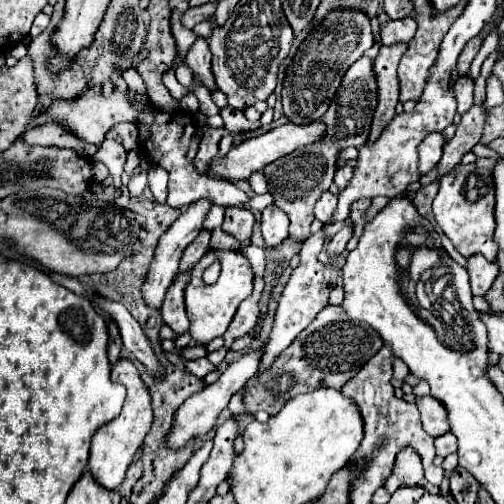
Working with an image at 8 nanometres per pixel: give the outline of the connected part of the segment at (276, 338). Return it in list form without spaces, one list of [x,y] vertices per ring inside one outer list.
[[[322,228],[322,230],[314,232],[302,244],[300,266],[294,268],[294,272],[290,276],[290,282],[286,284],[286,288],[282,292],[282,298],[280,298],[280,304],[278,304],[278,310],[276,310],[276,318],[274,318],[274,326],[272,326],[268,344],[262,350],[260,368],[258,368],[258,372],[256,372],[254,378],[258,378],[264,370],[268,370],[274,364],[274,360],[282,354],[282,350],[286,350],[290,346],[290,342],[294,342],[294,338],[298,336],[298,332],[302,332],[314,320],[314,314],[318,314],[318,310],[322,310],[322,306],[328,304],[328,294],[336,286],[340,270],[336,270],[332,264],[322,264],[318,260],[318,254],[320,254],[324,242],[326,242],[326,234],[324,234],[324,228]]]

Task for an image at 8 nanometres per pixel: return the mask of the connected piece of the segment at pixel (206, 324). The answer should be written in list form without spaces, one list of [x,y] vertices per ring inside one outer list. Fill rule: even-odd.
[[[214,250],[206,252],[200,258],[200,262],[194,266],[192,280],[190,280],[186,294],[184,294],[192,338],[198,344],[208,344],[214,338],[224,336],[228,324],[232,322],[232,318],[236,314],[236,308],[240,306],[242,300],[246,300],[252,294],[252,288],[254,288],[254,274],[252,274],[248,260],[240,252],[214,252]],[[214,260],[220,262],[222,270],[220,270],[220,276],[214,284],[206,284],[202,280],[202,274],[210,264],[214,264]]]

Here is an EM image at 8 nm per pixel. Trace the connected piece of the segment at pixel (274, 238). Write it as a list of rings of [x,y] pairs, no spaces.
[[[270,204],[262,212],[262,236],[266,246],[278,246],[288,238],[288,216],[276,204]]]

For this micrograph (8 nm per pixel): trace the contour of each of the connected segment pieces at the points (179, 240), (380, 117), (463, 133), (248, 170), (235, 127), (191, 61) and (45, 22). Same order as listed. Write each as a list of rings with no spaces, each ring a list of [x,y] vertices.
[[[200,198],[200,200],[196,200],[194,204],[190,204],[184,212],[182,212],[182,216],[168,228],[168,232],[166,234],[162,234],[162,238],[160,238],[160,242],[158,242],[158,248],[156,248],[156,258],[154,258],[154,262],[152,262],[152,266],[150,266],[150,274],[146,276],[146,282],[144,282],[144,300],[146,300],[146,304],[148,306],[154,306],[154,308],[160,308],[162,306],[162,300],[164,300],[164,294],[166,294],[166,290],[168,290],[168,286],[172,284],[172,280],[174,280],[174,276],[176,276],[176,272],[178,272],[178,264],[180,264],[180,258],[182,258],[182,252],[186,250],[186,246],[190,244],[190,242],[194,242],[194,238],[200,234],[200,230],[202,230],[202,224],[204,224],[204,220],[206,220],[206,214],[208,214],[208,210],[212,208],[212,200],[210,198]]]
[[[382,46],[380,54],[374,58],[374,74],[376,74],[376,86],[378,86],[378,106],[373,114],[372,126],[370,126],[370,138],[378,138],[378,134],[386,128],[386,122],[394,118],[394,108],[398,102],[398,78],[396,78],[396,66],[400,56],[404,54],[406,46]]]
[[[480,102],[474,104],[466,114],[462,114],[454,138],[444,146],[444,156],[440,160],[440,176],[450,172],[450,168],[458,164],[463,156],[478,144],[486,124],[486,112],[488,108],[484,106],[484,102]]]
[[[320,120],[318,122],[304,124],[304,126],[296,126],[296,124],[288,122],[284,126],[278,126],[274,130],[268,130],[262,136],[248,138],[242,144],[232,146],[230,152],[224,158],[214,158],[214,162],[210,162],[210,170],[214,170],[218,176],[222,176],[222,178],[226,178],[230,182],[234,182],[234,180],[246,180],[252,172],[258,172],[264,166],[268,166],[270,162],[292,154],[296,148],[302,148],[302,146],[312,144],[312,142],[320,142],[324,136],[326,136],[326,124],[320,122]]]
[[[226,106],[220,111],[224,122],[224,128],[231,134],[254,131],[261,126],[260,120],[249,121],[242,110],[236,110]]]
[[[198,36],[196,42],[190,46],[190,50],[188,50],[188,54],[186,54],[186,64],[194,70],[196,78],[198,78],[200,82],[204,82],[204,84],[212,90],[216,84],[214,84],[214,80],[212,80],[210,60],[212,60],[212,56],[210,56],[210,48],[208,48],[208,40],[202,38],[202,36]]]
[[[40,13],[34,19],[32,28],[29,32],[31,38],[35,38],[40,35],[49,25],[51,17],[45,13]]]

